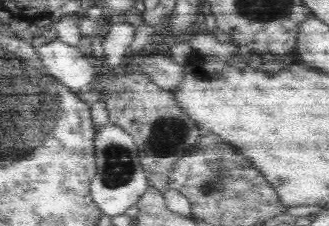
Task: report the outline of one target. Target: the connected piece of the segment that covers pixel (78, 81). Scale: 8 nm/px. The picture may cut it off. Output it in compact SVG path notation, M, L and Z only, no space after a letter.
M56 38L39 44L34 50L46 70L59 83L74 92L91 87L97 62L85 56L78 47L70 46Z

